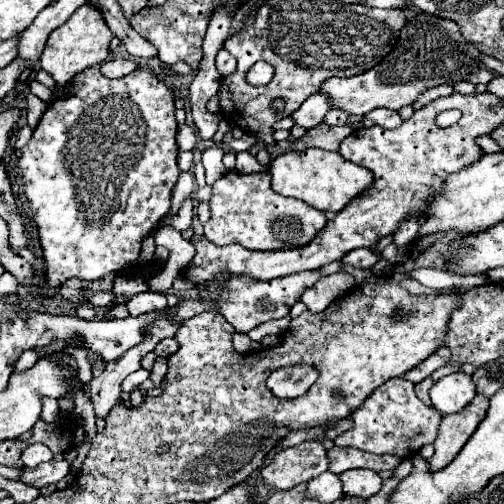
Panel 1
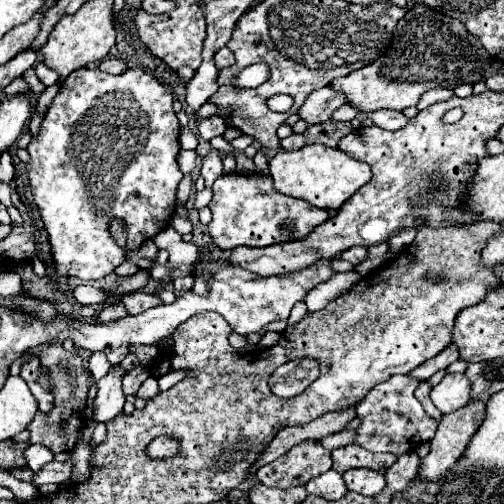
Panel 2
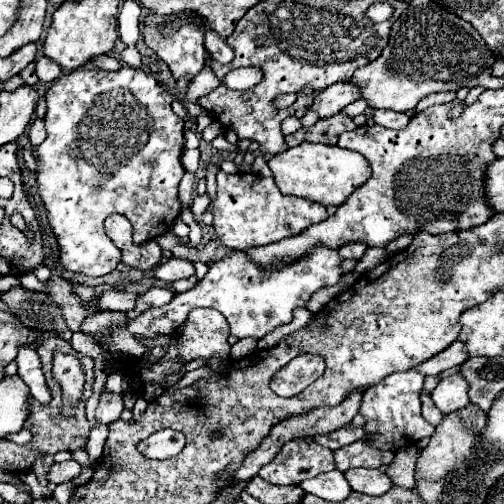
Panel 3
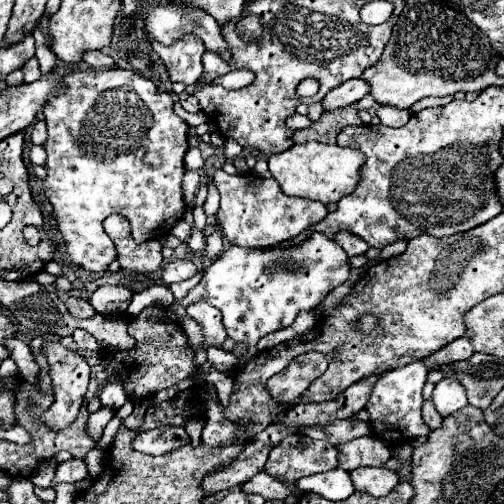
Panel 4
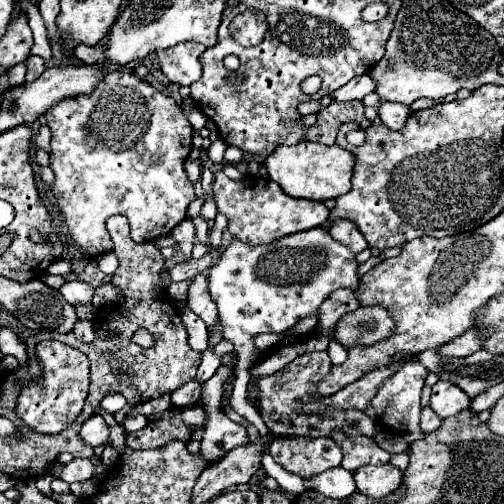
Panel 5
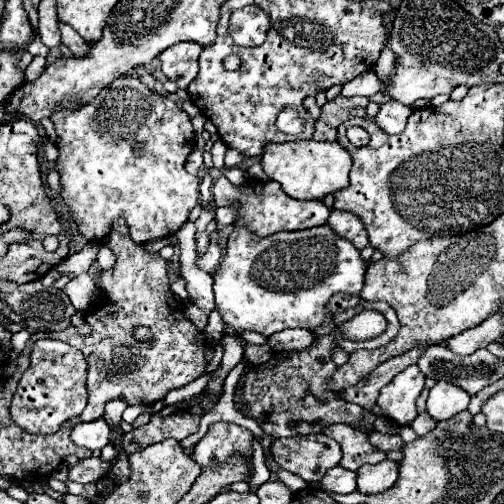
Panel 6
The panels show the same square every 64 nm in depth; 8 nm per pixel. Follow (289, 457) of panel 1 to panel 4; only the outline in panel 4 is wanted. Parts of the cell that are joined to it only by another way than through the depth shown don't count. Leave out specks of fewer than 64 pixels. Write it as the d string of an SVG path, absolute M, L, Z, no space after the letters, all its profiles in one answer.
M312 440L302 448L284 448L278 444L264 466L264 472L280 482L300 480L318 472L328 472L338 466L336 448L324 440Z

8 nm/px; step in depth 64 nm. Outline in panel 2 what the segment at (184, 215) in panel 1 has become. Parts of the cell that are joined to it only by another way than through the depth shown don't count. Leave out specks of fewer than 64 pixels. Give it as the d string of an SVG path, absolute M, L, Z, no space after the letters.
M174 214L172 220L170 220L170 226L172 226L176 232L180 232L180 234L188 234L188 232L192 232L192 222L190 222L188 214L186 214L186 216Z

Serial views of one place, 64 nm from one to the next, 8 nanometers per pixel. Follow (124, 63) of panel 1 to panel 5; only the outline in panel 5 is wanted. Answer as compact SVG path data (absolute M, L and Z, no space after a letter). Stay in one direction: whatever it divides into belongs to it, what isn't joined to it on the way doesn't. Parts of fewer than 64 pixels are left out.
M80 44L80 48L76 48L76 58L82 60L84 64L100 64L100 62L106 60L104 50L100 46L90 48L90 46L84 46L84 44Z

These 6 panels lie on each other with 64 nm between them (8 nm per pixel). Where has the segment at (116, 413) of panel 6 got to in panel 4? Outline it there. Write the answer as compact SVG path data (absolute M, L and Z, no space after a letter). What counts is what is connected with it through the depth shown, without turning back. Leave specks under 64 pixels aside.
M116 378L112 382L108 382L106 388L100 392L100 400L102 400L102 404L110 404L112 408L120 408L128 400L128 396L124 394L122 382Z

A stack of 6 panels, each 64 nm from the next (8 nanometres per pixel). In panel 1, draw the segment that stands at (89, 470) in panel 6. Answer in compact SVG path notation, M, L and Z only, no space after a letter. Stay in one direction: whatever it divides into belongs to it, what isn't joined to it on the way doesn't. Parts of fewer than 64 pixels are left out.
M50 460L50 462L44 462L36 468L22 468L22 474L20 474L20 482L28 484L28 486L34 486L34 488L42 488L42 486L48 486L48 484L56 484L58 480L66 478L70 472L70 464L66 460Z

